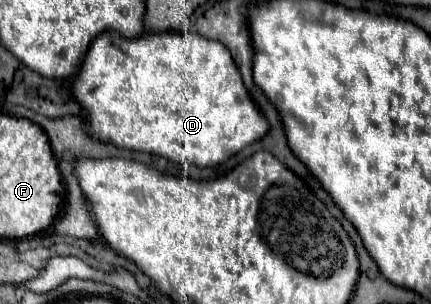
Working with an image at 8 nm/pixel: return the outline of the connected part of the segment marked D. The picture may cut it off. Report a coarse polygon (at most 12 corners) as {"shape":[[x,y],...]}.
{"shape":[[102,32],[92,136],[222,164],[270,128],[228,48]]}

